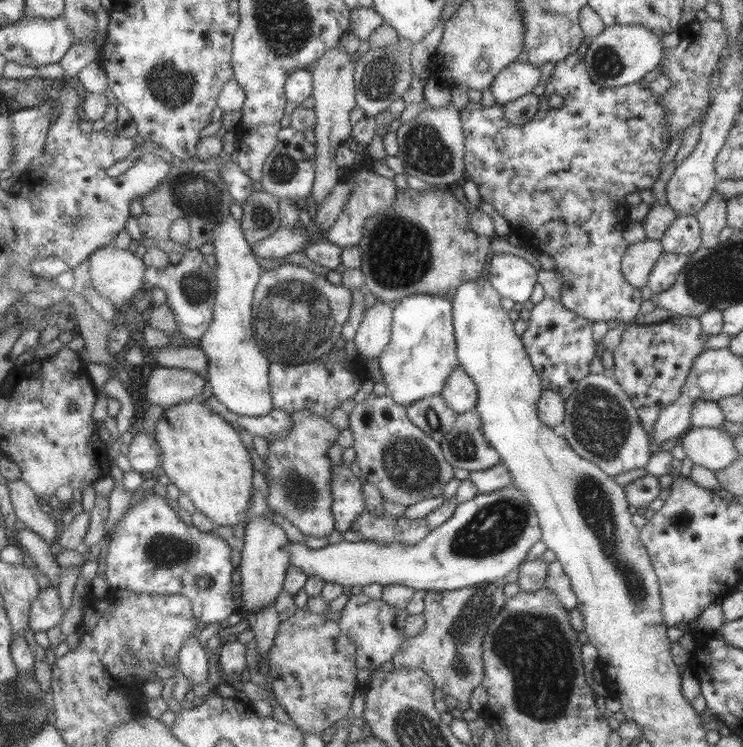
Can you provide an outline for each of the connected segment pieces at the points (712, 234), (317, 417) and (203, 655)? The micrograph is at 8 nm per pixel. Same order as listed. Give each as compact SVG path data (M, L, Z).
M711 193L709 200L694 216L700 226L701 246L713 248L717 242L719 231L726 223L726 200L719 193Z
M308 408L293 414L295 427L287 435L268 443L265 478L269 484L269 512L282 514L305 535L328 538L336 531L336 516L333 512L333 464L327 457L327 450L337 443L343 432L329 419Z
M194 634L181 649L177 665L193 684L205 684L209 680L209 657L207 647L201 647L197 635Z

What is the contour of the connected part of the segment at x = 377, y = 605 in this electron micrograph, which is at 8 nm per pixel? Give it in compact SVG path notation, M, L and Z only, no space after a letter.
M361 592L349 597L345 608L341 611L340 627L357 645L358 668L376 671L385 662L394 657L408 639L405 627L409 612L405 608L391 606L383 599L377 600Z

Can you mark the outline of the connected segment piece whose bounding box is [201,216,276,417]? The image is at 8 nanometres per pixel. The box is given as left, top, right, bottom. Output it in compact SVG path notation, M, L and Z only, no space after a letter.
M231 216L216 224L213 245L219 289L213 323L201 340L201 347L209 357L208 382L213 394L229 410L248 417L265 416L276 406L270 384L271 362L257 343L256 332L253 331L253 310L258 282L267 266L255 256L242 223Z

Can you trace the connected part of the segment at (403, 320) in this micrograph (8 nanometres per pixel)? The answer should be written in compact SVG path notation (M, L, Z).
M413 294L398 302L394 308L392 340L379 362L387 393L395 402L409 408L417 400L440 394L458 366L452 304L429 294Z

